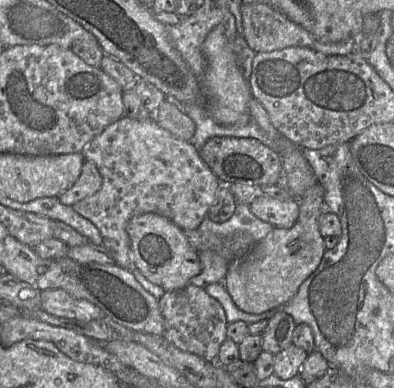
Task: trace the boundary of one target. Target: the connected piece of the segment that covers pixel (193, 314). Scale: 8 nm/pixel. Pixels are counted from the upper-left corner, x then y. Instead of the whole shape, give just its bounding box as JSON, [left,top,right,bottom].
[158,283,227,363]

